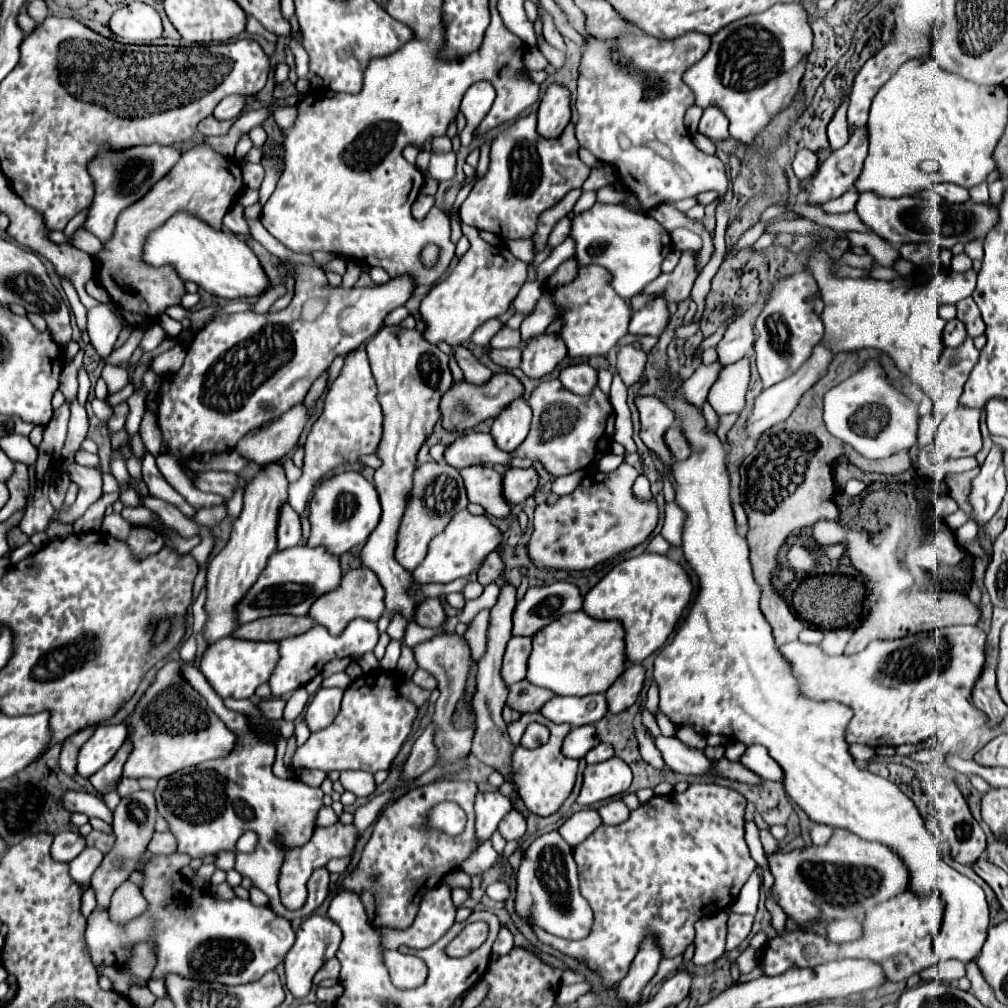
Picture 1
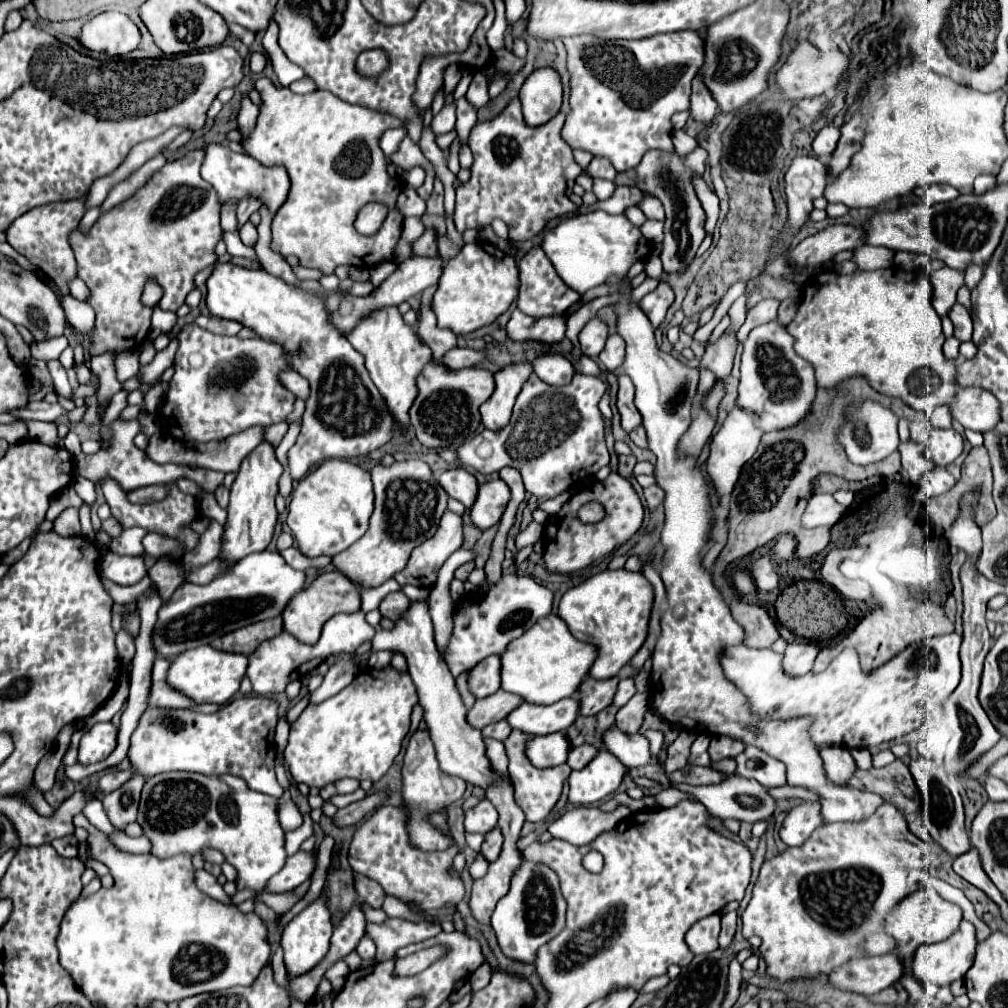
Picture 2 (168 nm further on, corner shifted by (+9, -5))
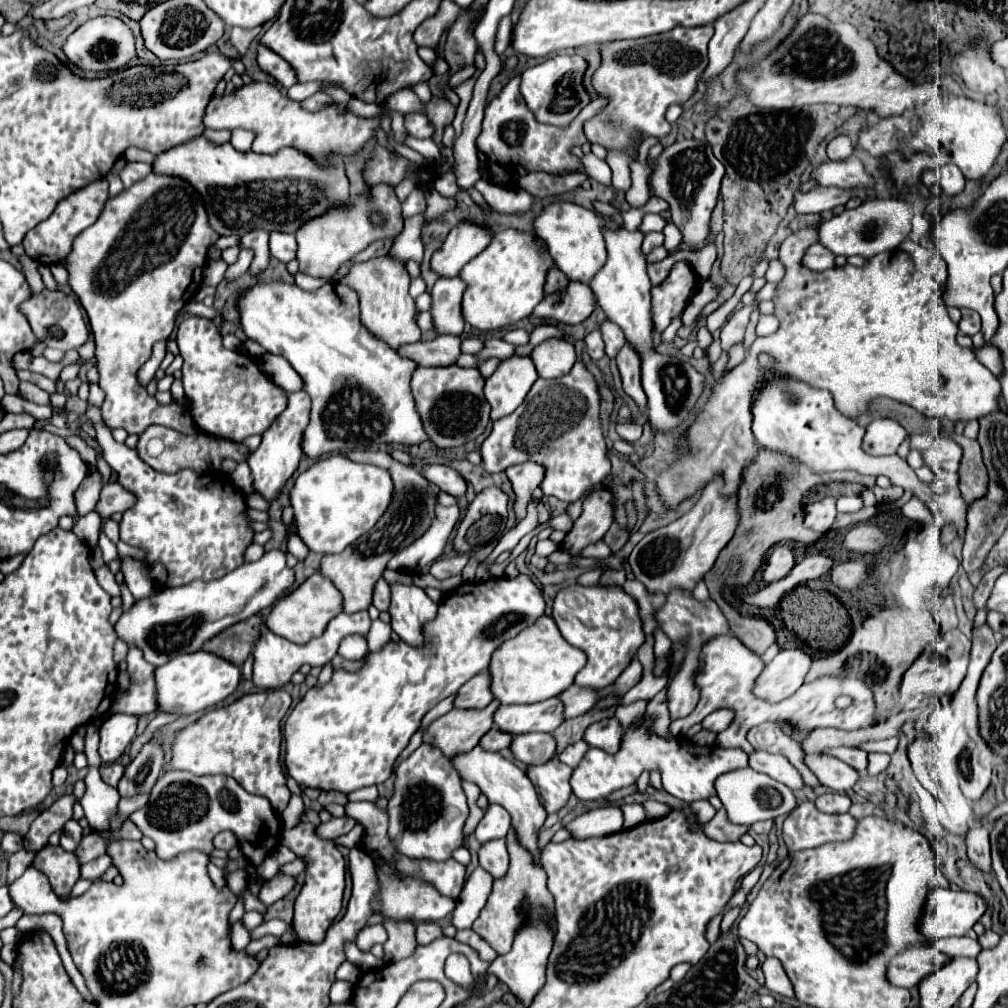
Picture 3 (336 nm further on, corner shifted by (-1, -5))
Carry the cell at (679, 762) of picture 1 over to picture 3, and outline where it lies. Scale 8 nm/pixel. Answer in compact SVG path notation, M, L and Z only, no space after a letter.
M605 718L601 722L595 722L585 732L585 740L593 748L601 748L607 754L617 754L621 750L621 742L625 736L625 728L617 718Z

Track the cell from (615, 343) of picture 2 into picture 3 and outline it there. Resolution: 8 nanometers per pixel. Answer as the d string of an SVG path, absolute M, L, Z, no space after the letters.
M605 322L605 324L601 326L601 332L603 332L607 356L609 356L609 358L615 358L615 356L619 354L619 350L627 344L623 330L621 330L617 324L613 324L613 322Z

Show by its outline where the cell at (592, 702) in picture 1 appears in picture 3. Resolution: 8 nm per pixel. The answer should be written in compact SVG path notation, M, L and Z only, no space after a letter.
M559 698L529 706L501 706L495 714L495 726L513 736L527 732L555 732L565 722L565 706Z

